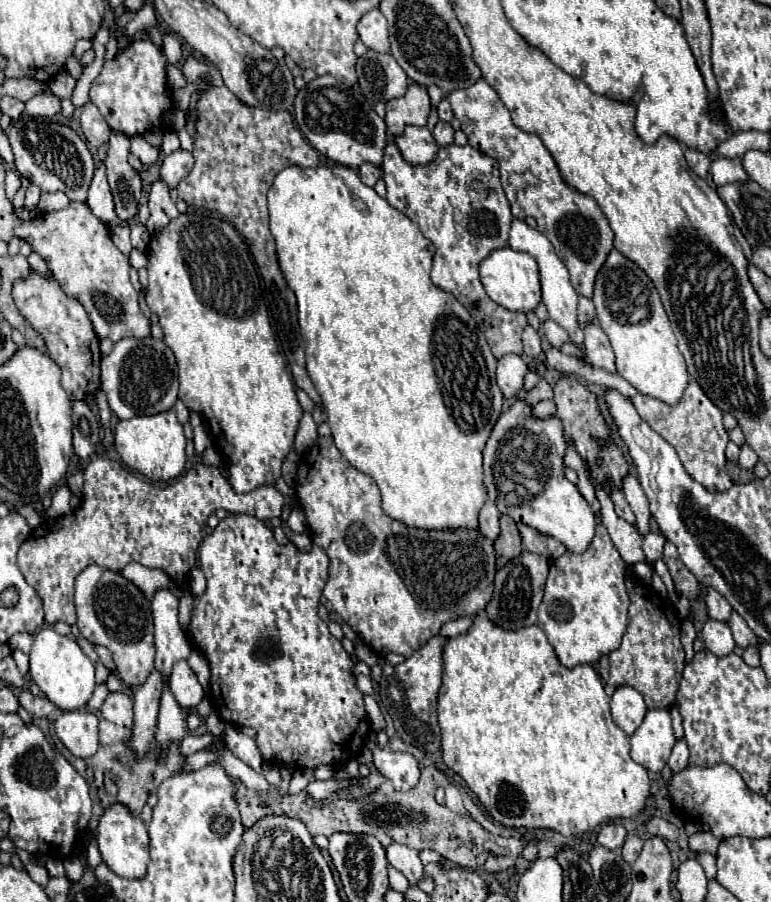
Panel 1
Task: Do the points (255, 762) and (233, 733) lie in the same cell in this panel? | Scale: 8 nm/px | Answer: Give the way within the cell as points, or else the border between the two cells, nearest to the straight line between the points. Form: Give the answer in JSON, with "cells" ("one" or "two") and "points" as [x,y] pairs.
{"cells":"one","points":[[239,739]]}

